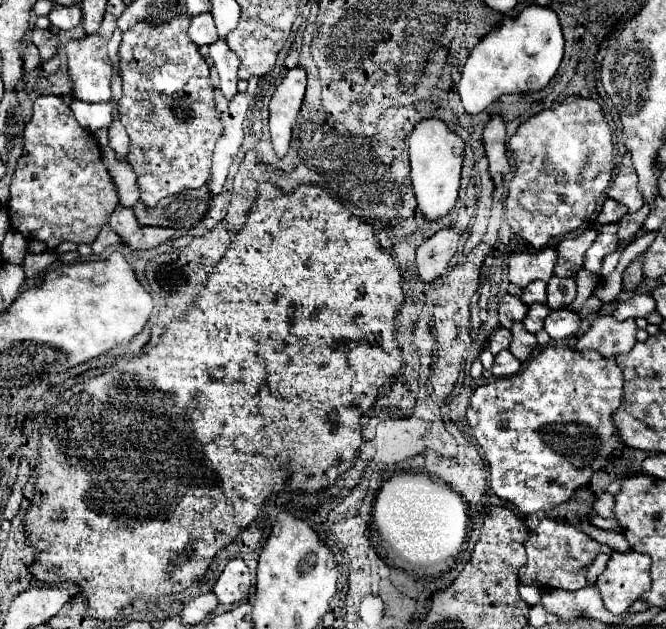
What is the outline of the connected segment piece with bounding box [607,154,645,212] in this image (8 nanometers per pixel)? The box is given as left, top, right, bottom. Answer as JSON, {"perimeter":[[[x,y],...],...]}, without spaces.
{"perimeter":[[[625,154],[621,160],[619,160],[619,166],[617,166],[617,174],[609,186],[609,192],[607,192],[609,198],[625,204],[629,208],[629,212],[635,212],[639,210],[645,202],[643,202],[643,196],[637,188],[637,172],[631,164],[631,154]]]}

